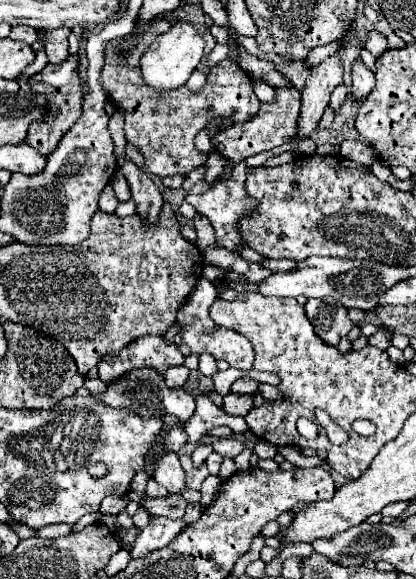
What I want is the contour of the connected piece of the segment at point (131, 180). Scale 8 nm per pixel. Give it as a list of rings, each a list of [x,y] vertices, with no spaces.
[[[124,156],[124,162],[120,166],[120,172],[124,174],[124,178],[130,184],[132,200],[136,202],[136,208],[138,208],[136,212],[140,216],[144,216],[144,220],[148,220],[148,224],[152,224],[152,220],[160,214],[160,208],[164,204],[158,186],[128,156]]]

